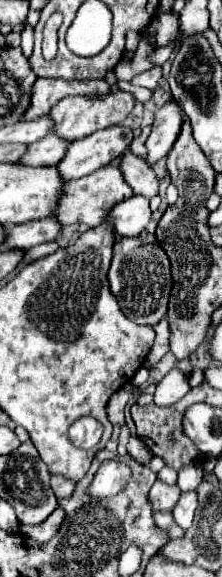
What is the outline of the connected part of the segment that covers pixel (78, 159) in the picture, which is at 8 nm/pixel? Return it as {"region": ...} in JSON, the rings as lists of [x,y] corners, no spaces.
{"region":[[[106,127],[104,131],[96,131],[86,139],[78,139],[68,145],[66,157],[58,163],[66,181],[86,177],[110,161],[122,157],[122,153],[132,143],[130,127]]]}

